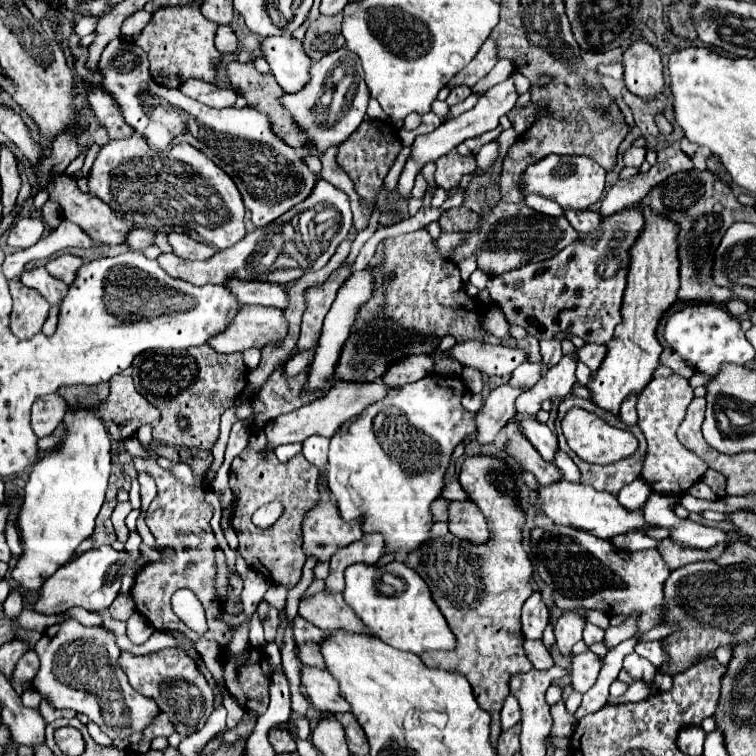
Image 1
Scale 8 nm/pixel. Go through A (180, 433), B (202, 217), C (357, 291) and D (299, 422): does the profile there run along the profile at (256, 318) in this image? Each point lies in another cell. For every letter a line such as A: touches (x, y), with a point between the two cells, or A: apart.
A: touches (223, 353)
B: apart
C: apart
D: apart

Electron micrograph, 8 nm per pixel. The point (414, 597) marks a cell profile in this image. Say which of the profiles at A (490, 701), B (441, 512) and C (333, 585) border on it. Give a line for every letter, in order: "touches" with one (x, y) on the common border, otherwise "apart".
A: touches (437, 607)
B: apart
C: touches (352, 565)

